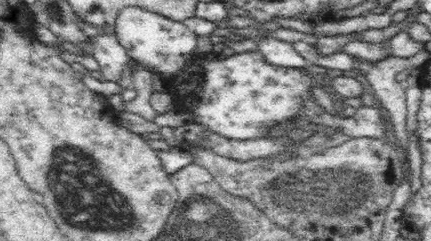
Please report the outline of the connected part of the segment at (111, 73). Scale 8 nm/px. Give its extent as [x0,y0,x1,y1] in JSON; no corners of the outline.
[92,34,132,82]

